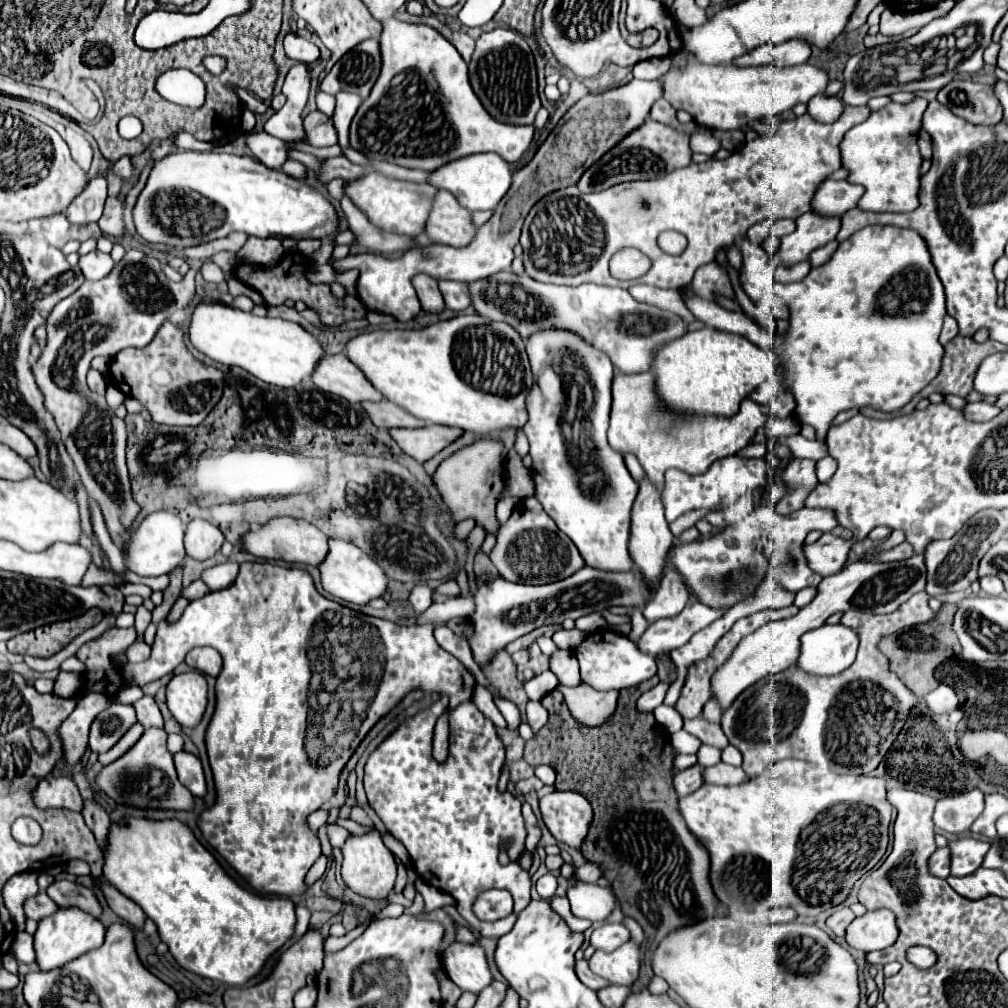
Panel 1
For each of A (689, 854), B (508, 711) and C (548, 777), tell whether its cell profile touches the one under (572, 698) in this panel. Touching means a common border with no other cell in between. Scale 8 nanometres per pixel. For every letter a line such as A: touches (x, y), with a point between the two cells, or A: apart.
A: touches (583, 724)
B: apart
C: apart

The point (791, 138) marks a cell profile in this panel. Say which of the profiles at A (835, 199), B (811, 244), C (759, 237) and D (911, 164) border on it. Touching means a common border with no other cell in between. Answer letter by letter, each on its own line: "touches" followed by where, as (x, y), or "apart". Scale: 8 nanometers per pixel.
A: touches (815, 192)
B: touches (802, 213)
C: touches (756, 223)
D: touches (845, 134)

